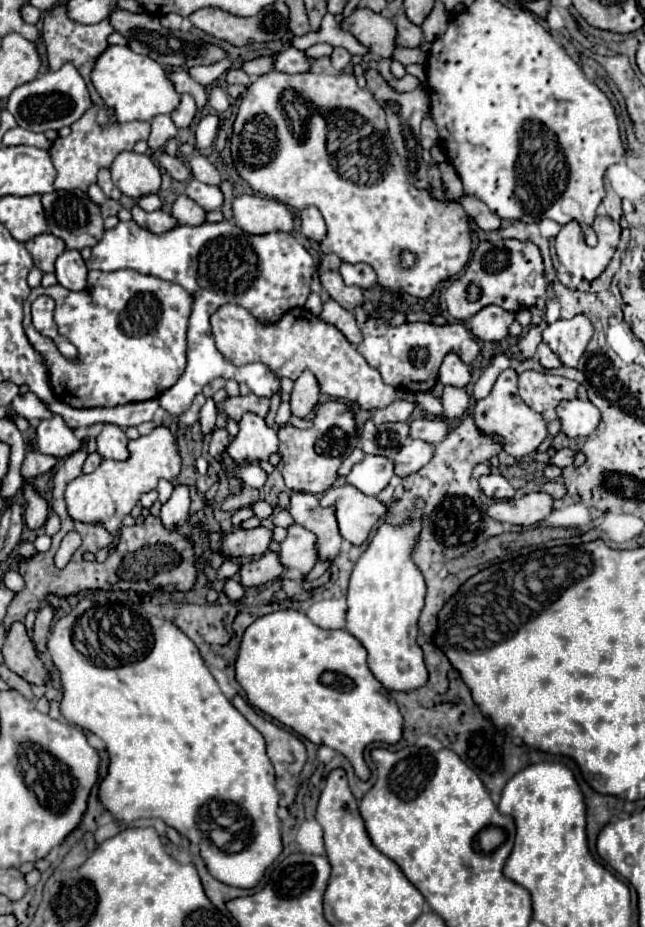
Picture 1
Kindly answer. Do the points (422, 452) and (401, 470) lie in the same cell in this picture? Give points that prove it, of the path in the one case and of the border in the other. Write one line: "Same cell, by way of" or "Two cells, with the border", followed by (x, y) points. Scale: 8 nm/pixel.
Same cell, by way of (408, 468)

